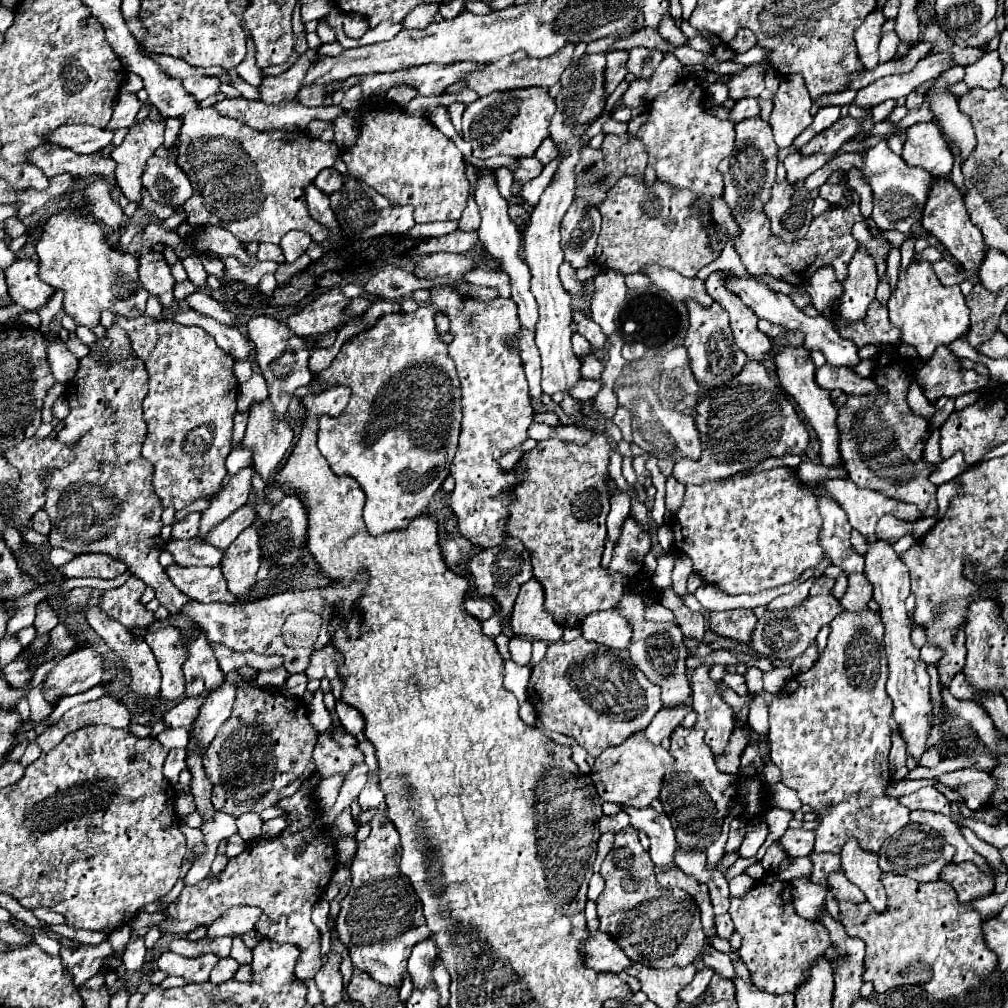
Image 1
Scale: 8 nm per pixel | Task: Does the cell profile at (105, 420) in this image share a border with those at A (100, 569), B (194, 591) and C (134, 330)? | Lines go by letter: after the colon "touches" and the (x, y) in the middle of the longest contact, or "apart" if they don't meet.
A: touches (105, 554)
B: touches (176, 586)
C: touches (142, 409)

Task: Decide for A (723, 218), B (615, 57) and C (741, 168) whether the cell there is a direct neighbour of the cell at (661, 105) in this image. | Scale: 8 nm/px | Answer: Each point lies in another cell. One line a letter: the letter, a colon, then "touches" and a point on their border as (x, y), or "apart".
A: touches (714, 197)
B: apart
C: touches (722, 175)

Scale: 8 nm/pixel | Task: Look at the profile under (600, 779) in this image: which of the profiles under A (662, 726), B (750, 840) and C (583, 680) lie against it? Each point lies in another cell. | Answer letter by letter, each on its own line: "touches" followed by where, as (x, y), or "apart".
A: touches (649, 740)
B: apart
C: touches (620, 743)

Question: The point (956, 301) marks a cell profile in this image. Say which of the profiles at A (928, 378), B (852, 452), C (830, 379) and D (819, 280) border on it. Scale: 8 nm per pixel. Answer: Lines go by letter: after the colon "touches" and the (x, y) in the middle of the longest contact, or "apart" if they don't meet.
A: touches (933, 352)
B: touches (893, 324)
C: apart
D: apart

